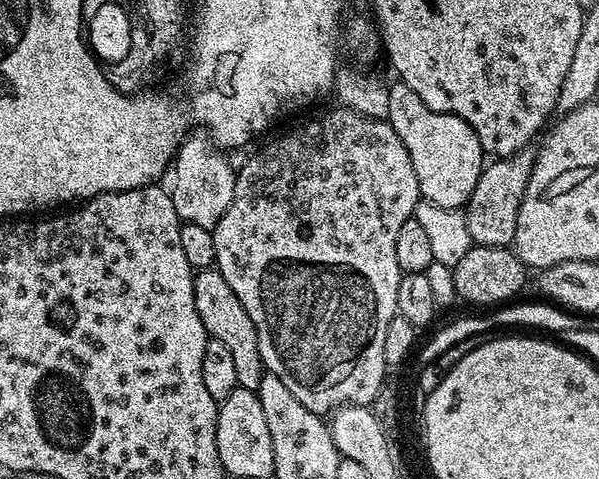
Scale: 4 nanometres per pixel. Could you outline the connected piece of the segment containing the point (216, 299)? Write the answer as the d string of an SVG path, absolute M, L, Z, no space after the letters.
M215 269L196 271L192 276L194 281L194 305L198 309L198 317L202 317L202 325L206 329L209 339L222 341L226 350L234 357L234 365L238 368L237 387L244 387L248 391L255 391L262 385L262 377L266 373L262 353L258 353L258 329L254 329L254 321L250 321L250 313L246 313L242 301L230 289L226 277Z

